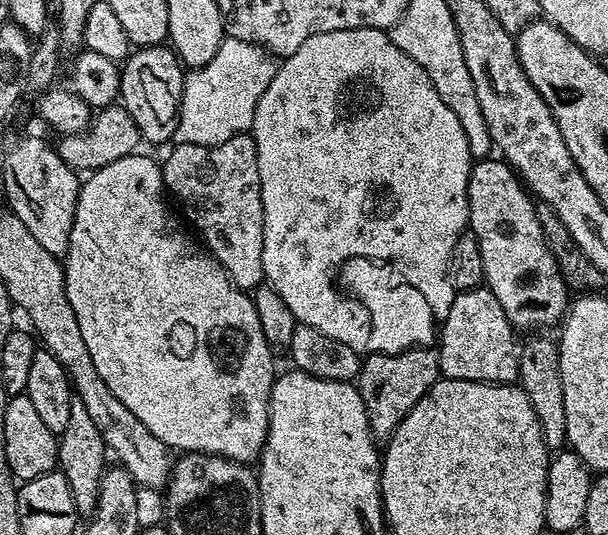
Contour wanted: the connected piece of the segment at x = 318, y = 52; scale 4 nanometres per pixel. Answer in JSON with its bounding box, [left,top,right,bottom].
[250,28,474,348]

